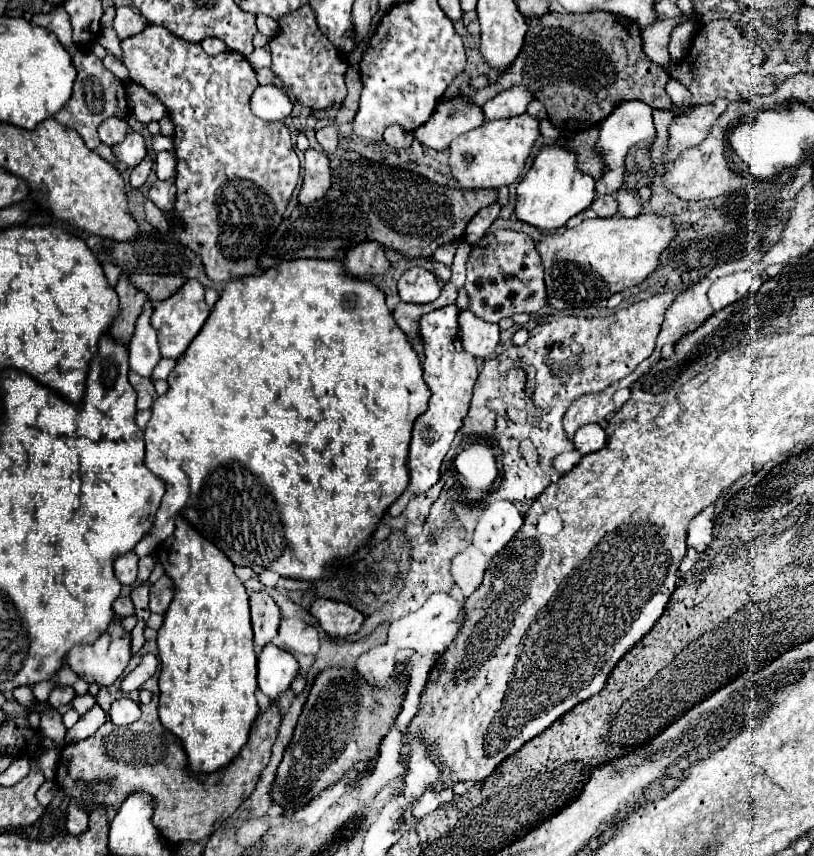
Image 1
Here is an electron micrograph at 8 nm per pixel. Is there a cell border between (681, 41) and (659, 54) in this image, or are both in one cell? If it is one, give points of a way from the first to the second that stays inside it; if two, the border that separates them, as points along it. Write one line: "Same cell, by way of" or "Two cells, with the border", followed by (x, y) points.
Two cells, with the border (672, 63), (668, 49), (671, 32), (679, 24), (683, 24), (689, 20), (697, 21)

